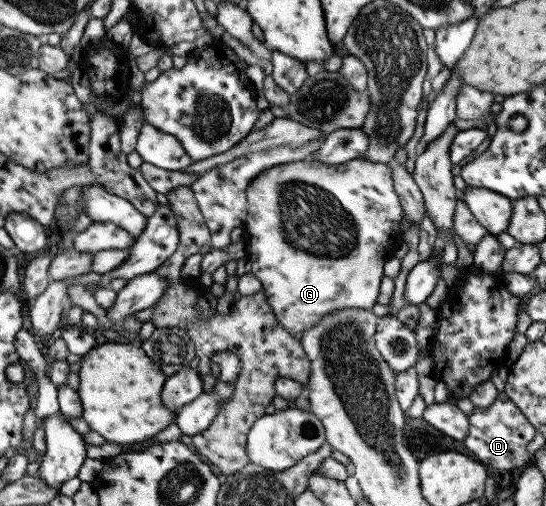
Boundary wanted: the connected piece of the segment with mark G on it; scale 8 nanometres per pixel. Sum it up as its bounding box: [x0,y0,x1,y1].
[243,157,404,341]

